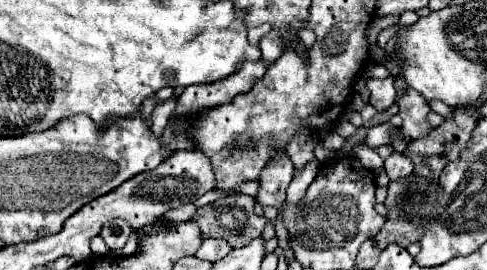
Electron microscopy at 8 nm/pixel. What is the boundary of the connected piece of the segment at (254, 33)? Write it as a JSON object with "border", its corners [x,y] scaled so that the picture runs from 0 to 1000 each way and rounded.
{"border":[[[538,89],[538,96],[517,96],[517,104],[509,104],[509,148],[513,148],[513,163],[530,163],[534,141],[554,119],[554,104],[559,104],[554,89]]]}

